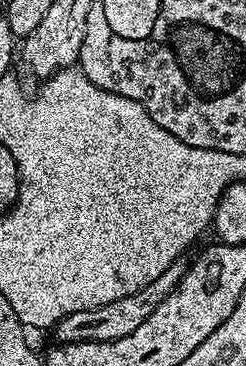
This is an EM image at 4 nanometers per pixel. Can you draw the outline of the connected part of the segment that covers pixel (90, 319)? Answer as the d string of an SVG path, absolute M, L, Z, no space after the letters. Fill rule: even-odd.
M181 257L172 262L160 277L151 281L145 288L138 289L128 297L121 297L118 301L111 301L108 305L101 305L96 309L83 310L82 313L70 313L70 317L62 317L54 326L56 333L55 342L61 343L105 343L106 341L118 341L122 337L130 337L162 301L166 301L168 294L182 281L182 277L188 271L189 260Z

